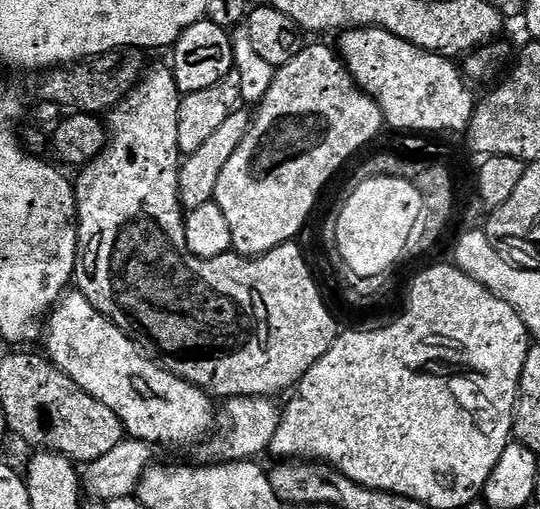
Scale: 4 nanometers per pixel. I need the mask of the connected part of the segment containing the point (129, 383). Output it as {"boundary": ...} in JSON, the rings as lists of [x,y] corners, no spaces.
{"boundary":[[[79,290],[69,291],[56,301],[46,317],[43,340],[43,351],[47,359],[57,368],[61,368],[75,384],[82,386],[86,394],[110,406],[110,410],[114,410],[114,414],[118,414],[124,424],[125,433],[133,440],[142,440],[149,446],[173,444],[176,448],[184,448],[187,444],[202,443],[211,434],[212,427],[218,424],[218,416],[216,420],[216,412],[212,409],[213,397],[198,386],[160,367],[151,356],[142,351],[140,345],[127,332],[111,324],[101,312],[94,310],[94,306],[90,306],[88,299]]]}

